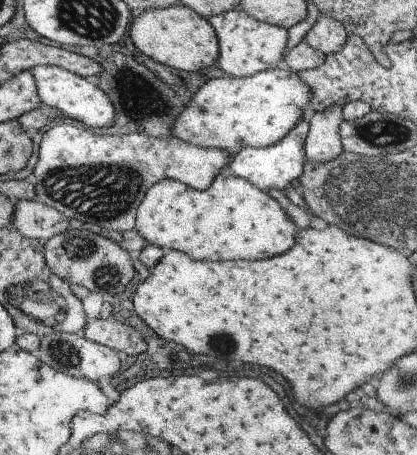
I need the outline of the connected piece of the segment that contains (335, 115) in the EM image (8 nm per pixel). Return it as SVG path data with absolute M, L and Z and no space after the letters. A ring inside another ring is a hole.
M334 104L328 110L309 114L309 132L304 140L304 156L309 162L326 163L343 152L340 120L343 107Z

